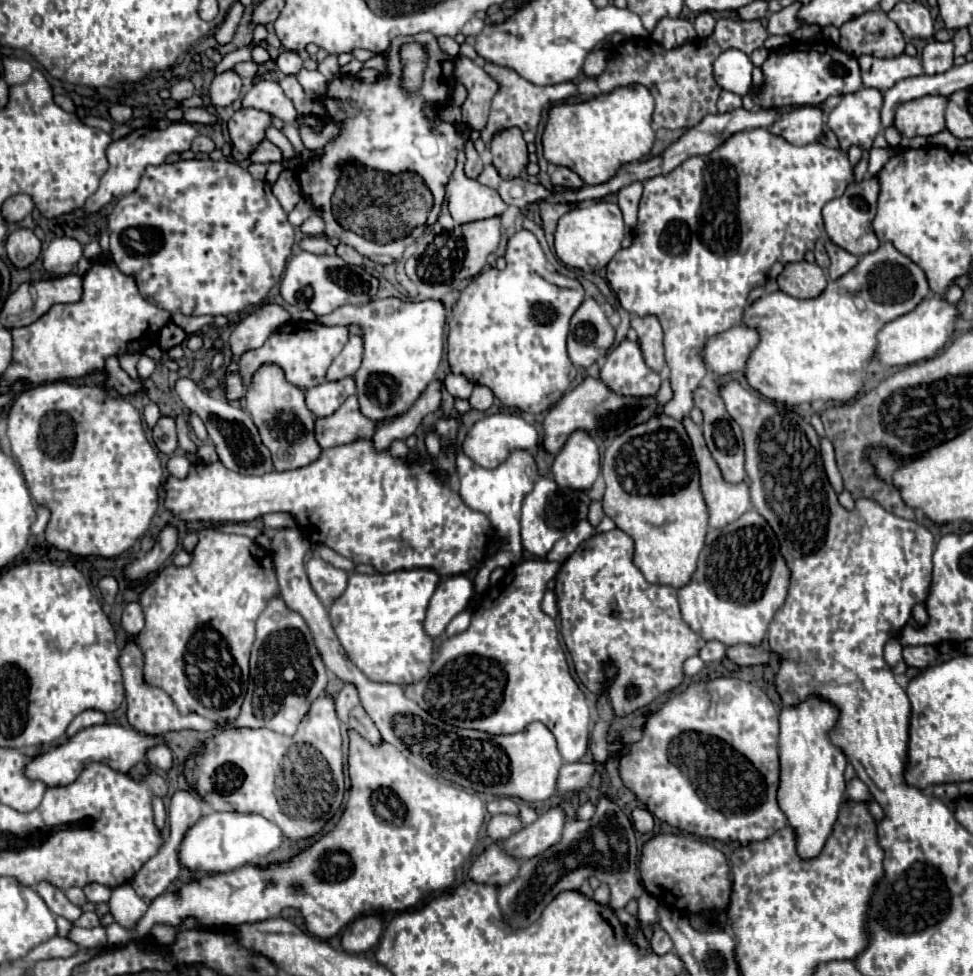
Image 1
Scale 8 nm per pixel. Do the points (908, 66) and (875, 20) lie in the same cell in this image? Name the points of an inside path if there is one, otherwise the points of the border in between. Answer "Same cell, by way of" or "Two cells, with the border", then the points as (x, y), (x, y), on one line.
Two cells, with the border (858, 59), (862, 55), (871, 55), (875, 56), (875, 58), (882, 59), (894, 58), (895, 56), (900, 56), (904, 53)

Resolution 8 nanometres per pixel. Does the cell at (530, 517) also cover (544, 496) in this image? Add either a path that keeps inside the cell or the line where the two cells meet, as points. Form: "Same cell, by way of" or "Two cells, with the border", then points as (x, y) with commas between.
Same cell, by way of (532, 503)

